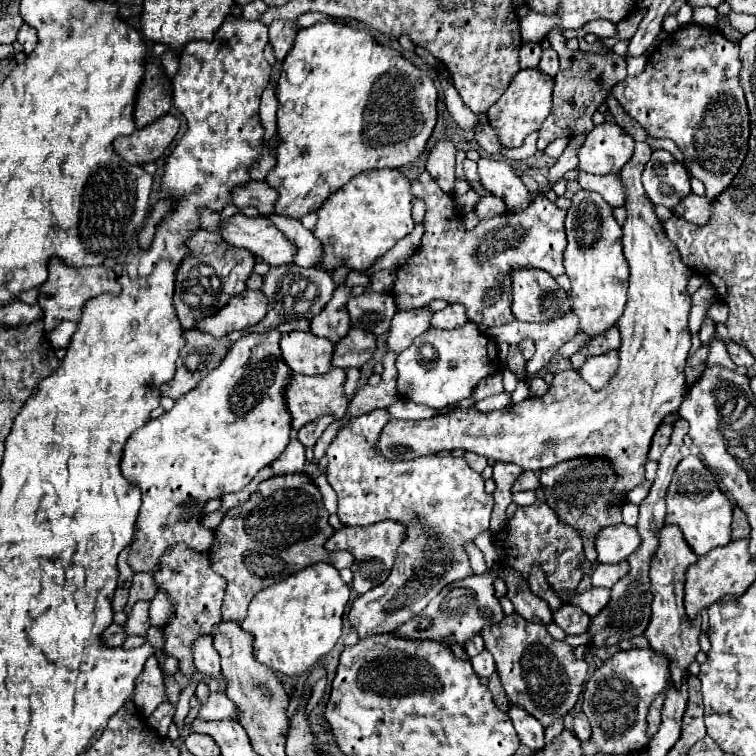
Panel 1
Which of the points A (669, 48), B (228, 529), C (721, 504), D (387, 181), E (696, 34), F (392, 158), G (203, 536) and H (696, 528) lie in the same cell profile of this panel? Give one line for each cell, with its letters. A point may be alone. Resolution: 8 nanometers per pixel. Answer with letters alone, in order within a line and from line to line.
A E
B
C H
D
F
G

